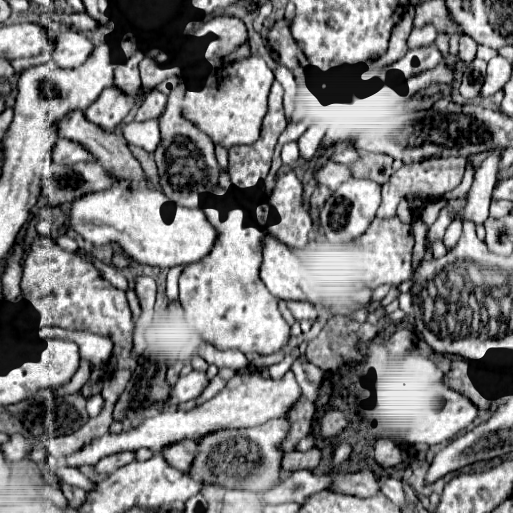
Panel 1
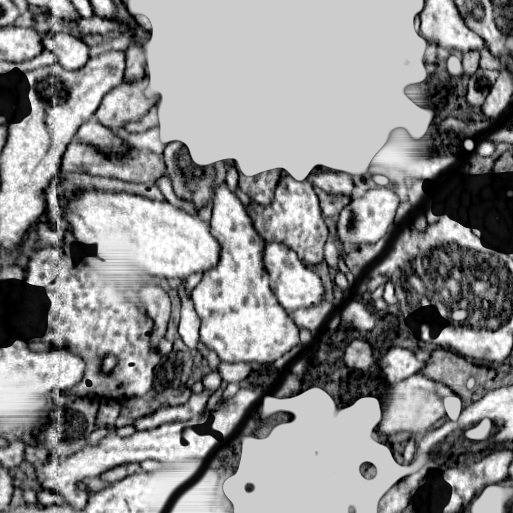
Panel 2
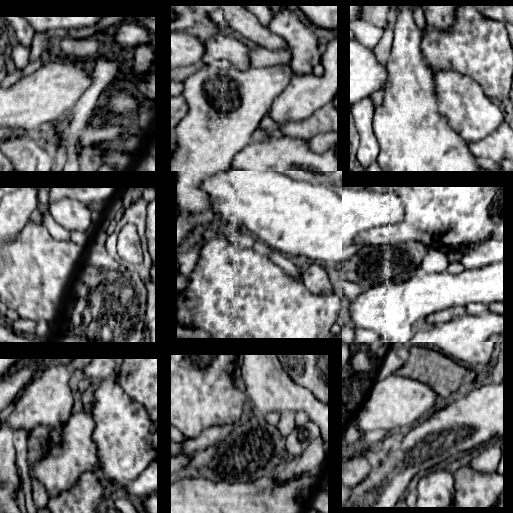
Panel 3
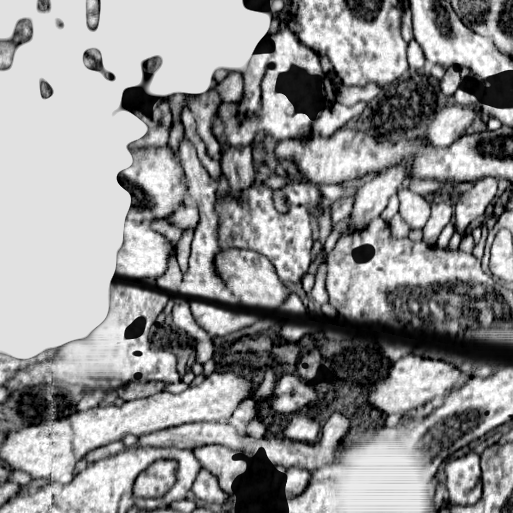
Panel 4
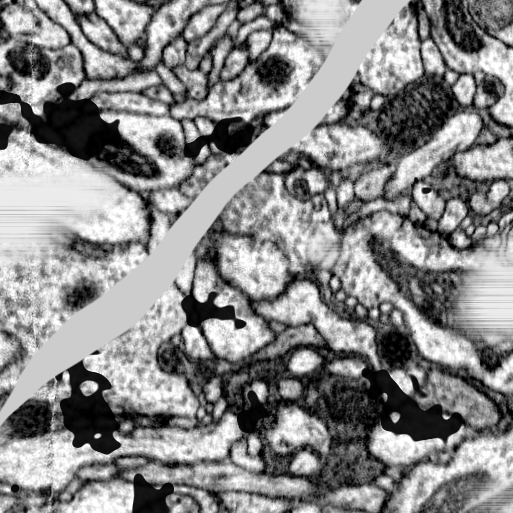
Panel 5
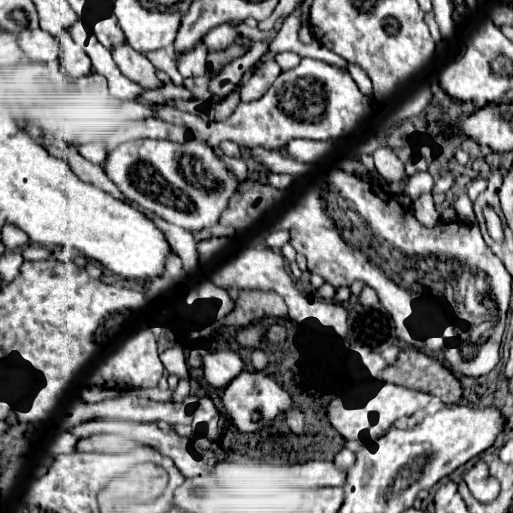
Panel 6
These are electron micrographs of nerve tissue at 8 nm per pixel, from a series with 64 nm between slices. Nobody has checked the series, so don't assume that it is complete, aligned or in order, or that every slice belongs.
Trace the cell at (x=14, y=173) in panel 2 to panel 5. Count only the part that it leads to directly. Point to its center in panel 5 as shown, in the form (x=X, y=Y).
(x=39, y=78)

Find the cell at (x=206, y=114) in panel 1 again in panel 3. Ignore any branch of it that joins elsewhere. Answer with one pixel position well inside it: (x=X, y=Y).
(x=60, y=468)

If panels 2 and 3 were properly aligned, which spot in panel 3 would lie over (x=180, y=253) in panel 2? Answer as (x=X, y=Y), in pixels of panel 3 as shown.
(x=357, y=81)

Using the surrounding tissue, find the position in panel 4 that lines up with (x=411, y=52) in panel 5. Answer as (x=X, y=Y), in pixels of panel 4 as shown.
(x=395, y=49)

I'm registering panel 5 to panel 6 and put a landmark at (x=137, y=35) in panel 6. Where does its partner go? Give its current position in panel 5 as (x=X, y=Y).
(x=113, y=13)

